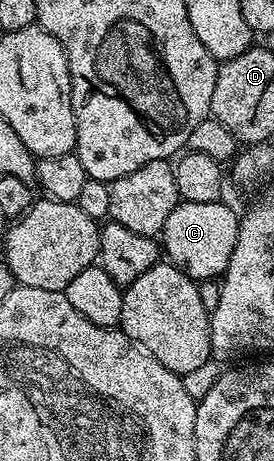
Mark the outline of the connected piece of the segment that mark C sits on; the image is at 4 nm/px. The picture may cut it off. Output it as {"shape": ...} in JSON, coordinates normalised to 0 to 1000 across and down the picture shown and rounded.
{"shape":[[[650,438],[639,453],[595,488],[580,512],[584,534],[609,555],[613,568],[672,588],[693,605],[777,605],[818,599],[828,575],[843,566],[843,549],[858,549],[865,521],[869,460],[850,460],[832,438],[799,440],[679,440]]]}

